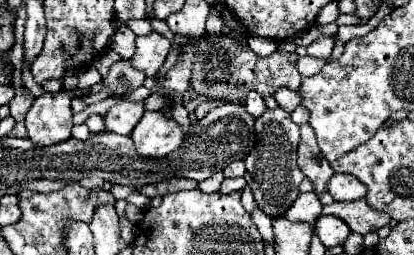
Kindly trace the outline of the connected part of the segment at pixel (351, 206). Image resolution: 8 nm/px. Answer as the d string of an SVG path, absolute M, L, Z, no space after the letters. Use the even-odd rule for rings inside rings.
M353 200L353 202L333 202L329 206L323 206L321 215L333 215L341 220L345 220L345 224L357 232L357 234L369 234L379 230L381 226L387 226L391 222L389 214L383 214L379 210L371 210L371 206L367 206L367 200Z

